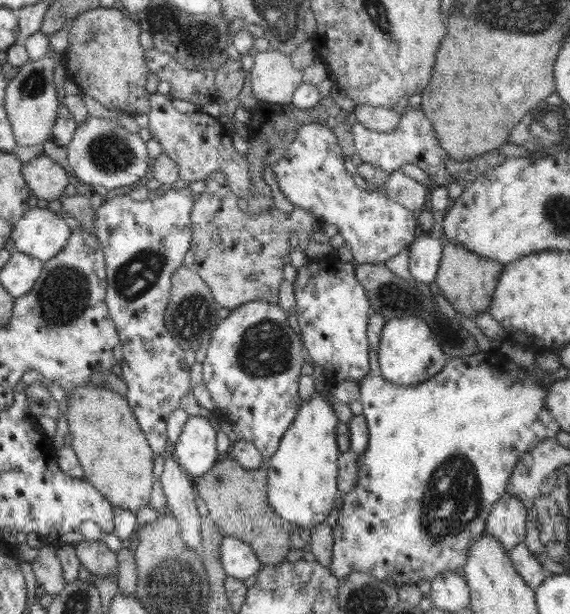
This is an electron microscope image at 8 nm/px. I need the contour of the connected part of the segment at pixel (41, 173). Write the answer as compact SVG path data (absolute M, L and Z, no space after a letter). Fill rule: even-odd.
M45 154L24 164L22 174L34 196L48 202L62 196L64 188L71 181L62 165Z

